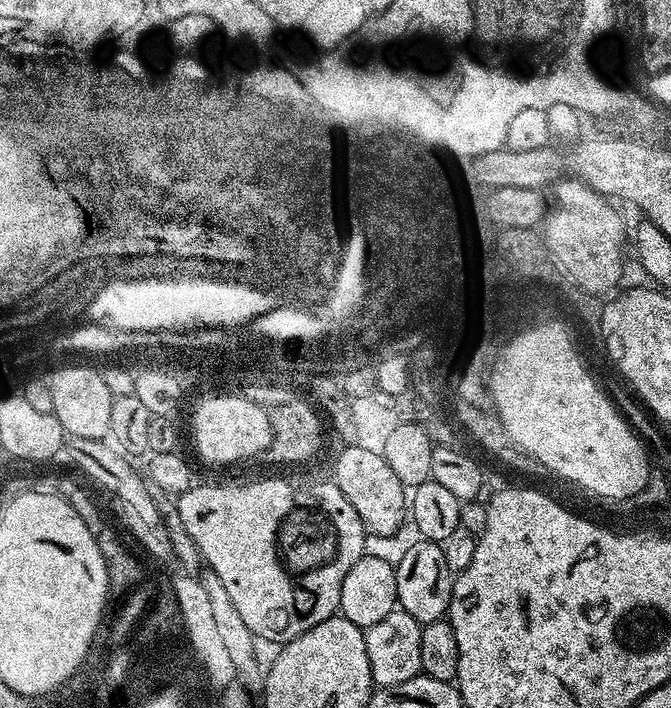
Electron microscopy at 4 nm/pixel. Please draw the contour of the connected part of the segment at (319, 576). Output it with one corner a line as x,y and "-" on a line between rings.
264,480
261,484
248,484
245,488
200,488
200,486
194,486
189,492
182,493
175,501
175,505
177,513
181,515
186,533
190,534
190,538
196,543
203,563
211,571
216,572
222,586
226,588
226,594
232,599
235,610
238,610
238,614
242,616
242,621
254,637
260,640
261,638
269,640
270,643
276,644
275,646
283,646
288,641
306,634
306,630
337,615
342,594
342,582
346,578
346,574
350,574
350,570
366,552
366,548
364,548
366,533
358,518
358,510
354,510
354,506
350,506
350,502
346,502
346,494
342,494
342,490
332,482
328,482
325,488
320,488
317,492
307,492
304,488
291,488
284,480

